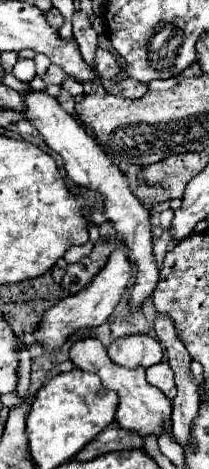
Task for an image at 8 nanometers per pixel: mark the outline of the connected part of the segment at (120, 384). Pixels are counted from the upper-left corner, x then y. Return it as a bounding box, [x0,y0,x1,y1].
[70,337,172,437]

